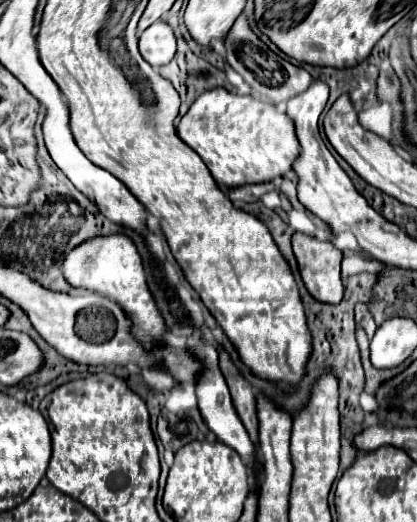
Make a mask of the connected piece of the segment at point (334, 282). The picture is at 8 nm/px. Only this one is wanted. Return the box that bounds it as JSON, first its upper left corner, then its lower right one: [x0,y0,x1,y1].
[292,233,344,305]

